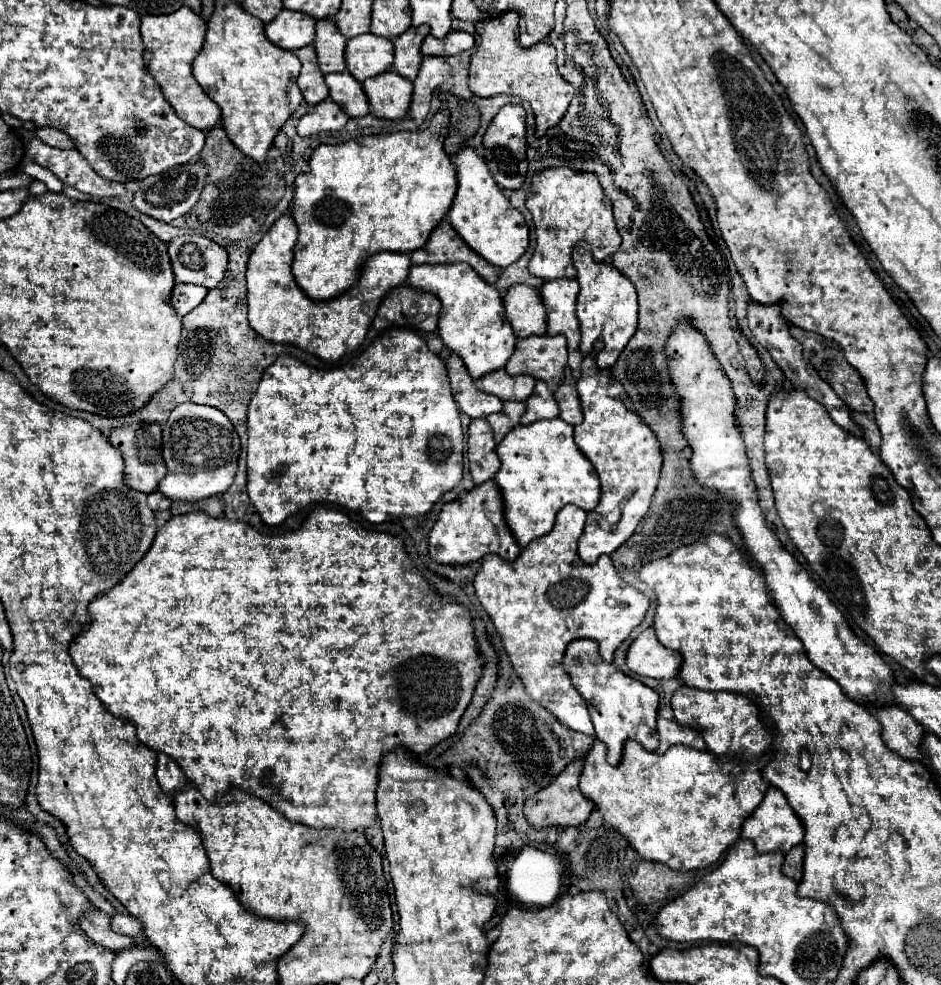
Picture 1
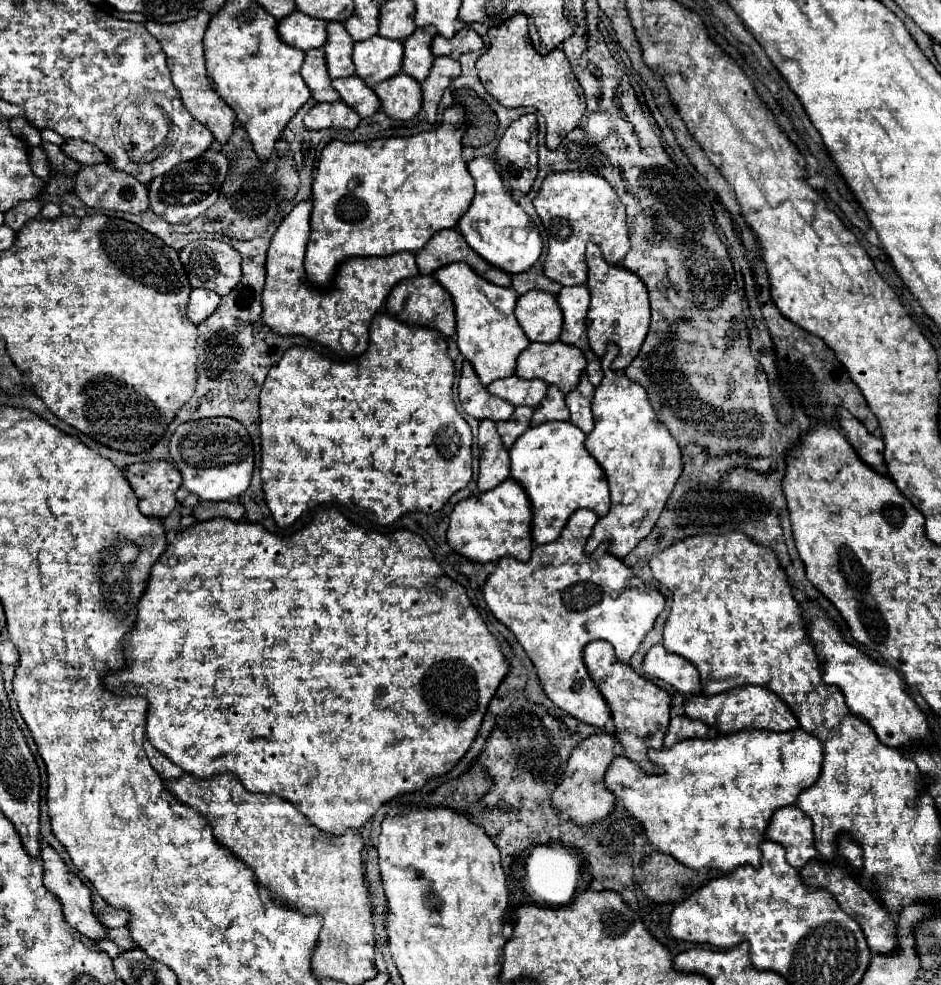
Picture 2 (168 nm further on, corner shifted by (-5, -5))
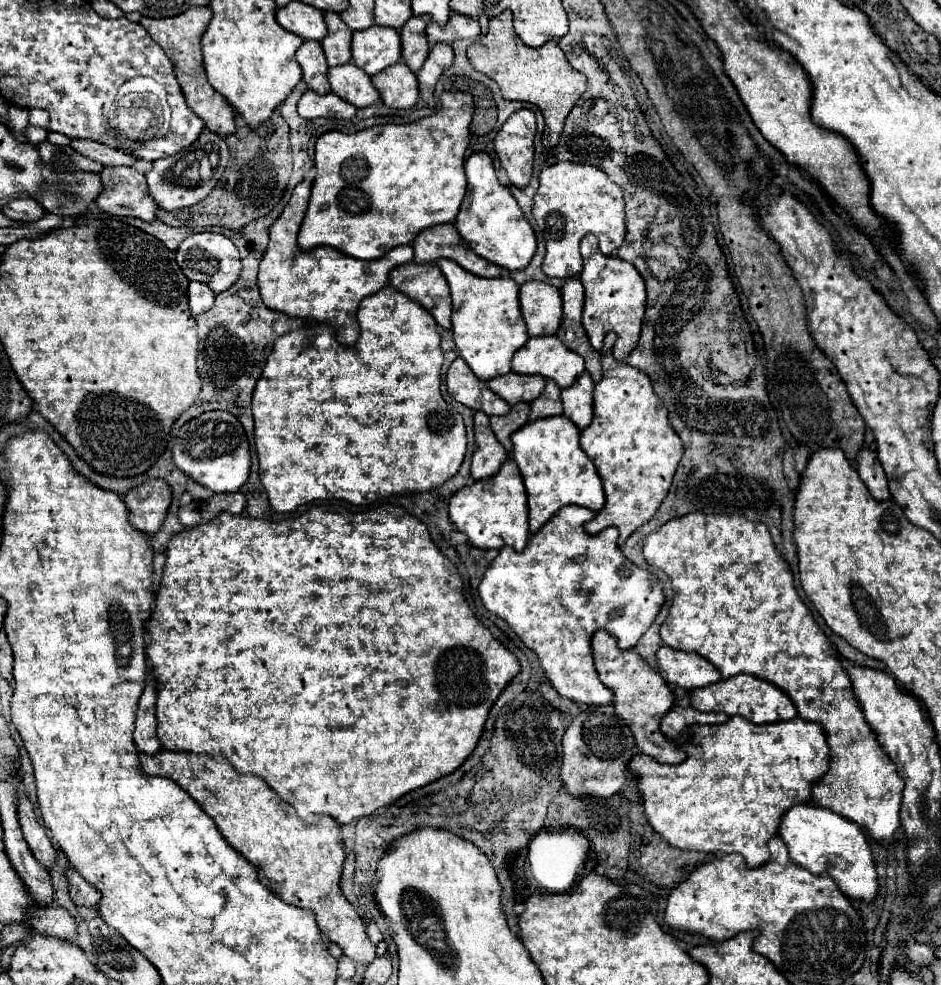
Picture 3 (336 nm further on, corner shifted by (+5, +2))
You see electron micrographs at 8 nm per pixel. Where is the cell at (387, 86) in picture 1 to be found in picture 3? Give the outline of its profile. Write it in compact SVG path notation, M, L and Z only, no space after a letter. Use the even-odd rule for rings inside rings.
M401 61L373 75L371 81L381 93L381 101L391 109L409 109L419 97L415 73Z

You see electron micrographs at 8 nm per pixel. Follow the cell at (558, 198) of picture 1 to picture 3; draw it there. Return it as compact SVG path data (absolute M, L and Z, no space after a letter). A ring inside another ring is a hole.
M561 161L551 167L545 167L539 175L539 189L533 197L533 217L543 233L545 239L545 259L543 259L543 271L549 277L575 277L581 273L583 261L579 255L579 241L583 239L585 233L593 233L599 239L603 255L611 255L615 249L621 247L625 239L625 211L623 211L623 195L619 185L607 179L607 175L593 165L579 165L573 161Z

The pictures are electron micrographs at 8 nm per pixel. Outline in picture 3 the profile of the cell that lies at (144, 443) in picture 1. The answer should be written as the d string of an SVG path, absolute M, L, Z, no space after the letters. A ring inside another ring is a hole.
M147 479L145 483L125 493L129 521L135 529L145 533L157 533L161 529L169 503L171 487L165 479Z

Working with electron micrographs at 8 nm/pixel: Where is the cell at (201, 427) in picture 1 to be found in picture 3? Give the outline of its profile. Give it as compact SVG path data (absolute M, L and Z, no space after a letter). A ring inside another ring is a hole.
M207 411L185 423L175 437L171 459L187 477L213 493L239 491L239 487L247 481L251 467L249 443L243 425L227 411Z

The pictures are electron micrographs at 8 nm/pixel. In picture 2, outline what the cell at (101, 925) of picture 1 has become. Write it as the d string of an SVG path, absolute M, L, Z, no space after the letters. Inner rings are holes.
M47 842L41 844L41 858L43 858L43 868L45 868L45 872L43 872L43 884L45 884L47 890L51 890L59 898L59 902L63 906L65 920L77 932L81 932L87 938L103 938L105 932L107 932L107 928L103 928L103 924L91 912L91 890L81 882L81 878L75 872L69 870L69 866L61 860L61 856Z

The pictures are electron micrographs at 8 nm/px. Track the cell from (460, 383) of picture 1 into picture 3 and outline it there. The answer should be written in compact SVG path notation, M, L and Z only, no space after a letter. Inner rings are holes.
M455 359L451 363L447 371L447 391L455 401L463 403L473 411L483 411L489 417L505 415L511 409L505 399L489 391L489 387L485 387L485 383L473 375L473 371L463 359Z

